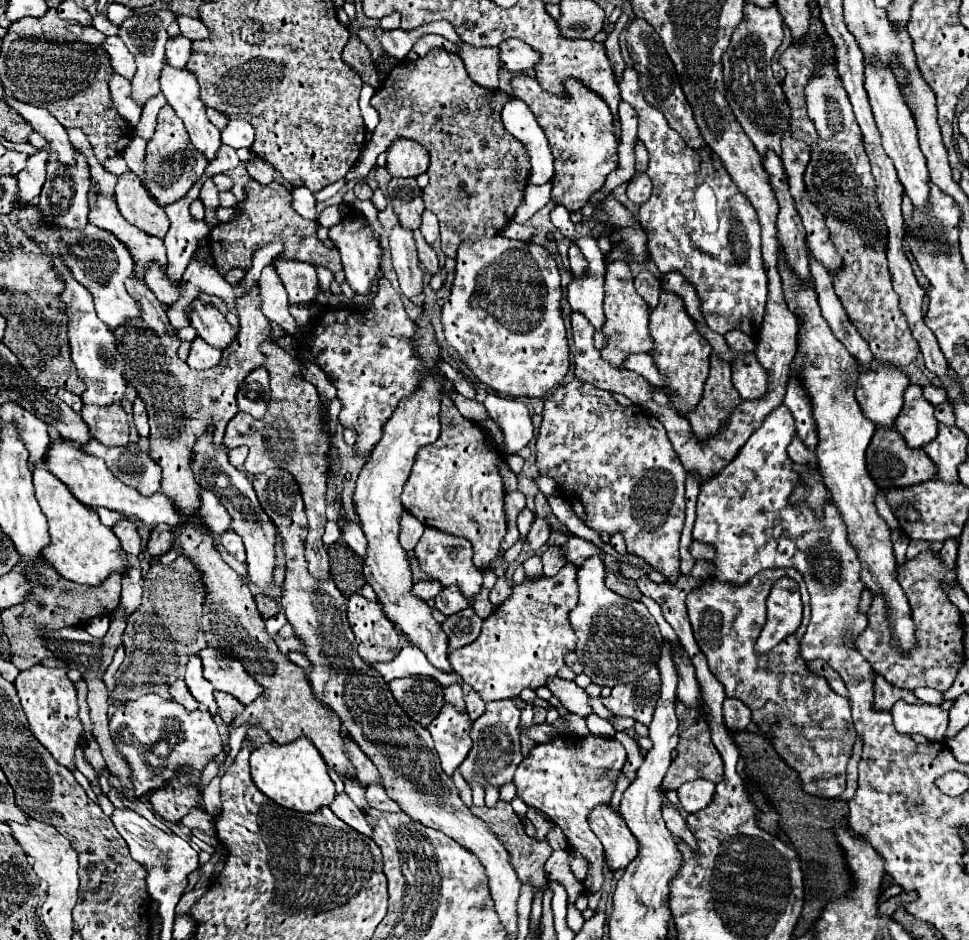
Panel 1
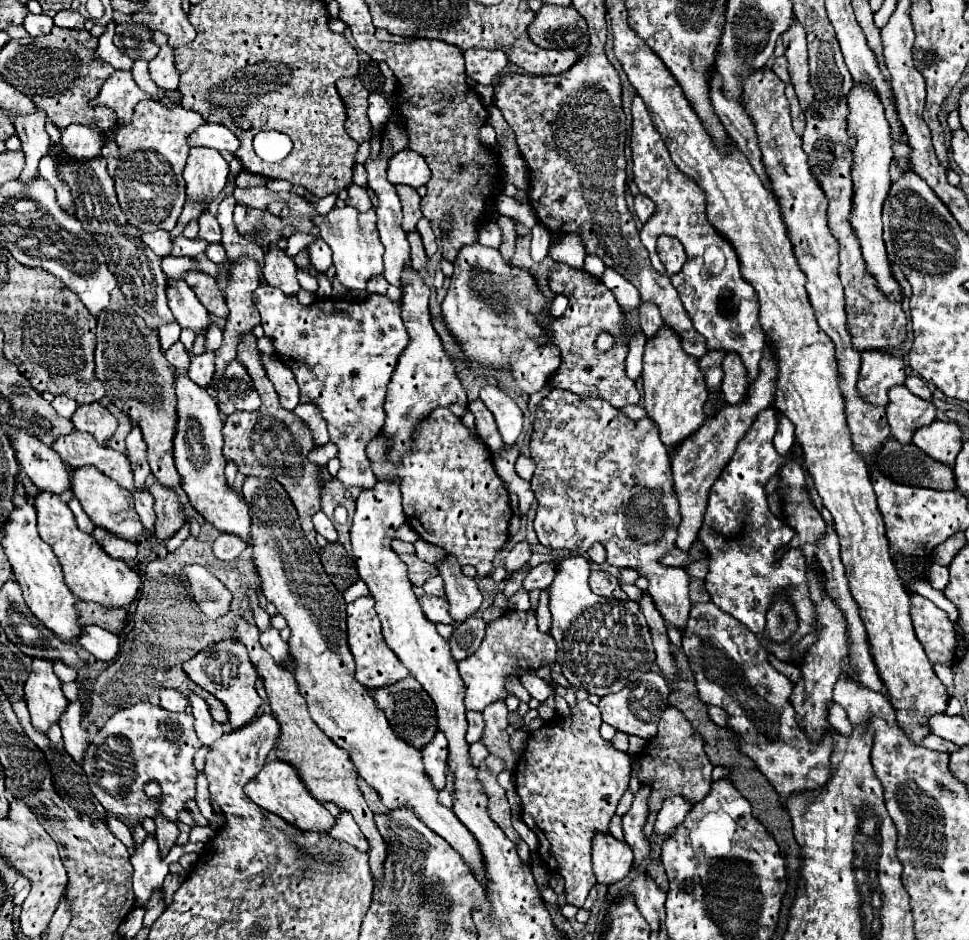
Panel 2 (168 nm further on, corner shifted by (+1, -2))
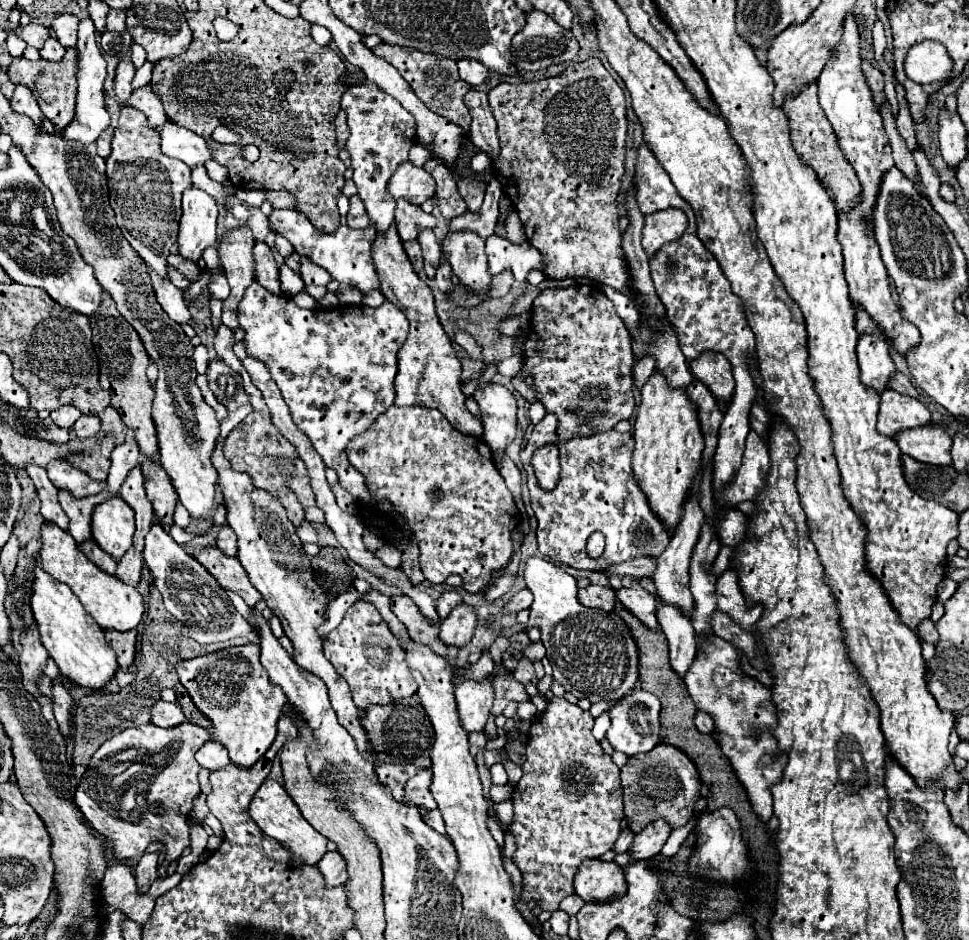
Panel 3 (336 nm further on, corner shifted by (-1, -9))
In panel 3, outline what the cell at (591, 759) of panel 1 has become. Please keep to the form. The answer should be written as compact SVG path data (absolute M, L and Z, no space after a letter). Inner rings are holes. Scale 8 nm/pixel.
M552 697L546 713L534 717L532 721L526 763L522 765L524 775L512 793L514 823L510 825L510 831L516 835L518 843L514 861L522 869L522 885L528 889L528 893L522 895L522 901L534 899L550 913L560 907L562 899L574 895L574 875L580 863L588 857L602 857L614 847L620 835L620 823L624 817L620 767L608 753L604 753L600 741L594 739L592 725L594 719L588 711L568 703L564 697Z

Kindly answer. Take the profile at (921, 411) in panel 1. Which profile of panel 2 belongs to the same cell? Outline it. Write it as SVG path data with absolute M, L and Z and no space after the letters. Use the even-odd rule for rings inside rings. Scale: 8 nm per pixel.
M894 386L888 390L886 416L892 436L902 444L910 444L916 428L934 422L936 406L928 400L914 396L906 386Z

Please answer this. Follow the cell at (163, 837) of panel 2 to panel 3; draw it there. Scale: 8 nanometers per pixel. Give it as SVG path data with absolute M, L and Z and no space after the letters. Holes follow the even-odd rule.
M144 853L136 867L138 889L146 893L156 879L158 879L158 853Z

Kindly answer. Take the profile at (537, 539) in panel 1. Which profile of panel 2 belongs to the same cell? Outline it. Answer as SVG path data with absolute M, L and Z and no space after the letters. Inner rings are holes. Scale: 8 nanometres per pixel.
M518 542L506 556L504 564L506 564L506 570L512 574L516 570L520 570L528 560L530 560L532 552L530 552L530 544L528 542Z

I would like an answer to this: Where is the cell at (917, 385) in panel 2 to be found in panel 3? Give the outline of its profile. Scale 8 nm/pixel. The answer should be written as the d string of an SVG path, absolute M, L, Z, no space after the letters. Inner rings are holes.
M896 373L894 381L890 383L890 389L898 391L898 393L902 393L902 395L908 395L908 397L916 397L916 399L920 399L920 391L918 391L918 389L912 385L912 381L910 381L906 375L902 375L902 373Z

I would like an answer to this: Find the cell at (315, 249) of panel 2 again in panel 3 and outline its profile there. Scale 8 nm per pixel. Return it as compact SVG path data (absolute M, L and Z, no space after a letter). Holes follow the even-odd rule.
M282 265L282 267L280 267L280 283L282 283L282 291L284 291L288 297L304 291L304 287L306 287L302 275L296 273L296 271L292 271L288 265Z

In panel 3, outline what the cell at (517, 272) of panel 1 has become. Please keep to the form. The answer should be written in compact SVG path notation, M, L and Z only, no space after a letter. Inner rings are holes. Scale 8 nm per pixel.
M460 231L446 235L442 243L454 275L470 291L470 295L490 301L492 275L488 271L488 257L484 251L484 239L472 231Z

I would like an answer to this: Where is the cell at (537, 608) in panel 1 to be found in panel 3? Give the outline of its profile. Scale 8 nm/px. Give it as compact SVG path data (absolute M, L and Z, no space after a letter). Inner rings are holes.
M492 677L484 679L464 679L456 685L456 703L462 719L462 727L472 731L482 731L492 703L494 703L494 681Z

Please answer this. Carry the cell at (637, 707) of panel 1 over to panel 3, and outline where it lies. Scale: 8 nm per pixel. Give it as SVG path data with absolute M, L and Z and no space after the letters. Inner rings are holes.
M634 689L630 695L624 695L622 699L618 699L616 705L608 709L612 725L606 731L606 739L616 751L626 753L628 757L642 751L650 751L654 745L660 743L660 707L662 705L656 695L650 695L644 689Z

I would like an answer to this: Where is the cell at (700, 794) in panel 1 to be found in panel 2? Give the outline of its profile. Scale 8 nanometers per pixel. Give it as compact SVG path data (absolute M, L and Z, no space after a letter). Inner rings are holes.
M680 796L666 798L654 822L654 834L670 834L686 818L690 808L692 806Z

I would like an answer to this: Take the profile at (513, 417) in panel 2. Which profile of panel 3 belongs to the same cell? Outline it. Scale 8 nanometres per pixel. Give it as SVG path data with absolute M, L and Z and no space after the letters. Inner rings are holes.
M498 383L484 385L474 391L474 399L482 411L484 435L492 451L506 449L516 437L516 399Z

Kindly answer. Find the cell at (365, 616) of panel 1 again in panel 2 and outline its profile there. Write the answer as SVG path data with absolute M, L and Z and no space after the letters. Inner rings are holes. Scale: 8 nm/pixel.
M372 596L358 598L346 606L346 624L348 624L348 646L350 646L350 652L356 660L356 674L354 676L360 684L364 684L368 690L376 690L376 688L392 686L408 676L408 670L400 664L398 656L384 642L380 618L376 616Z

